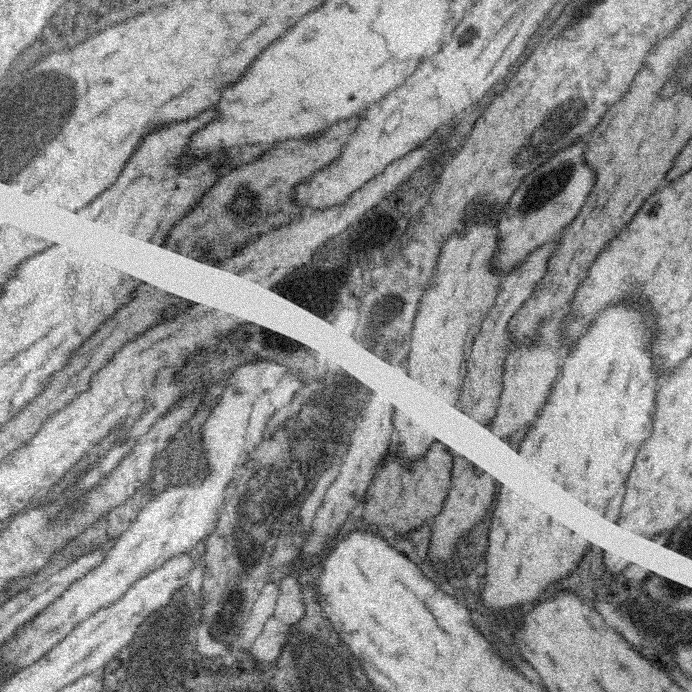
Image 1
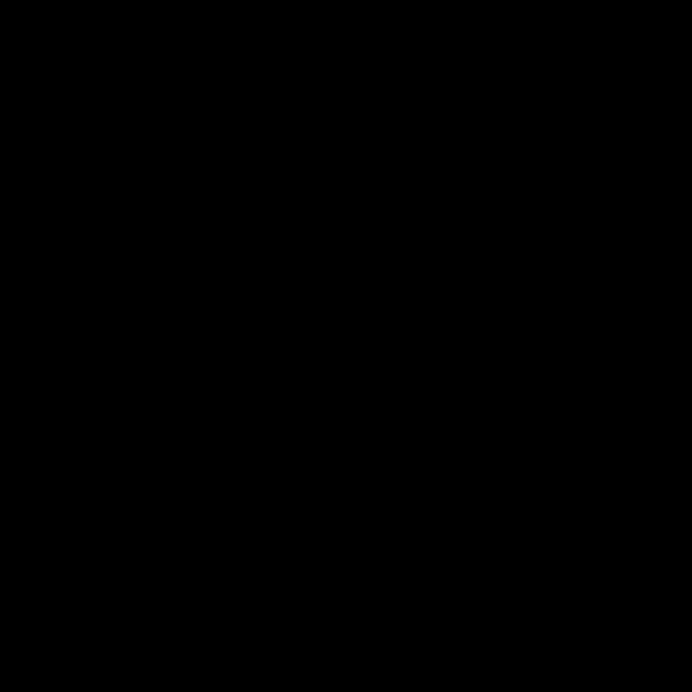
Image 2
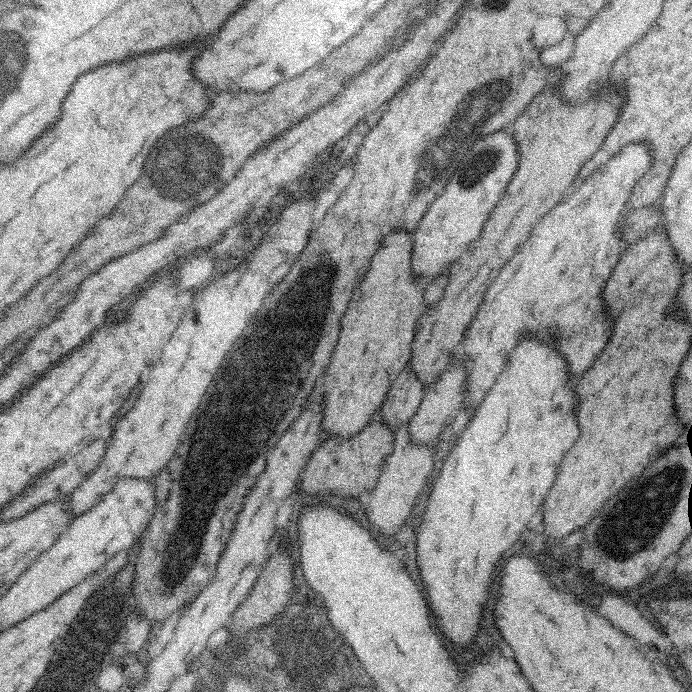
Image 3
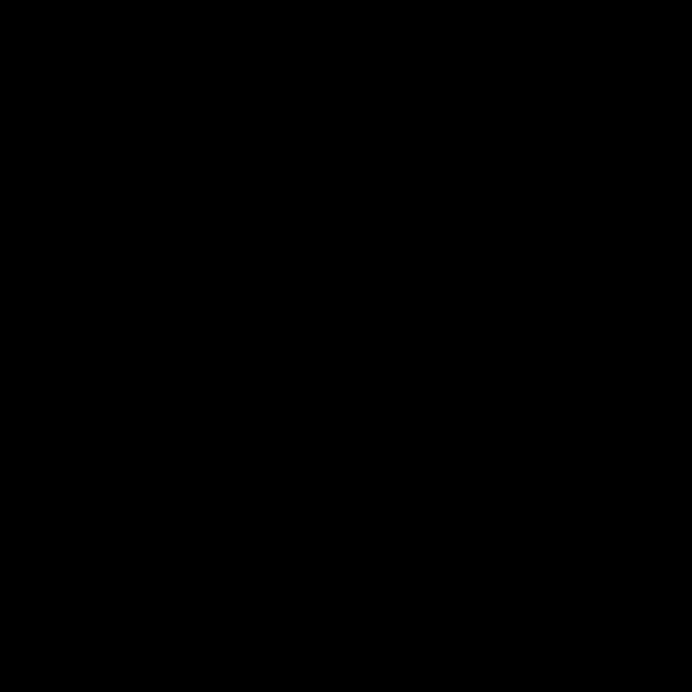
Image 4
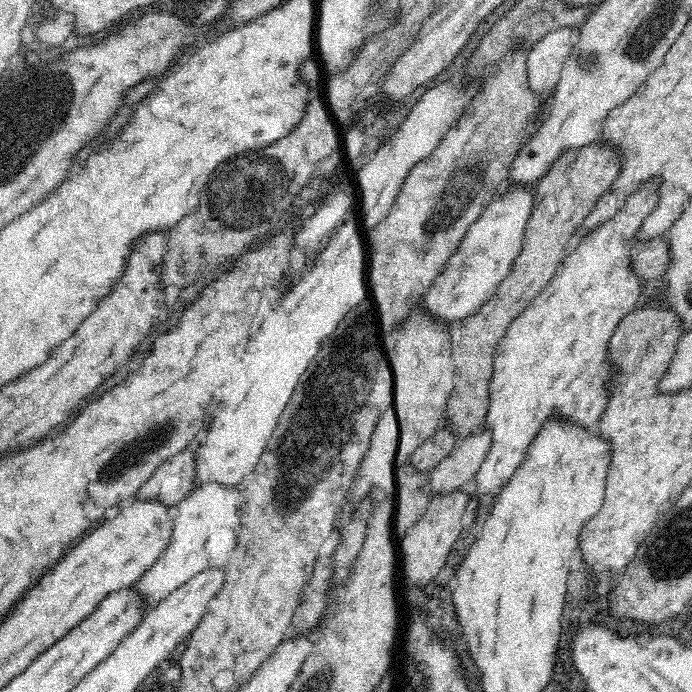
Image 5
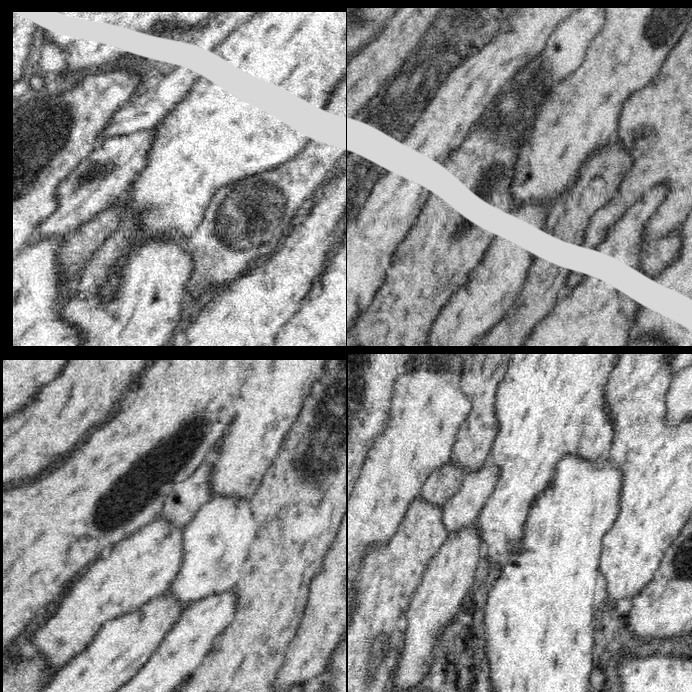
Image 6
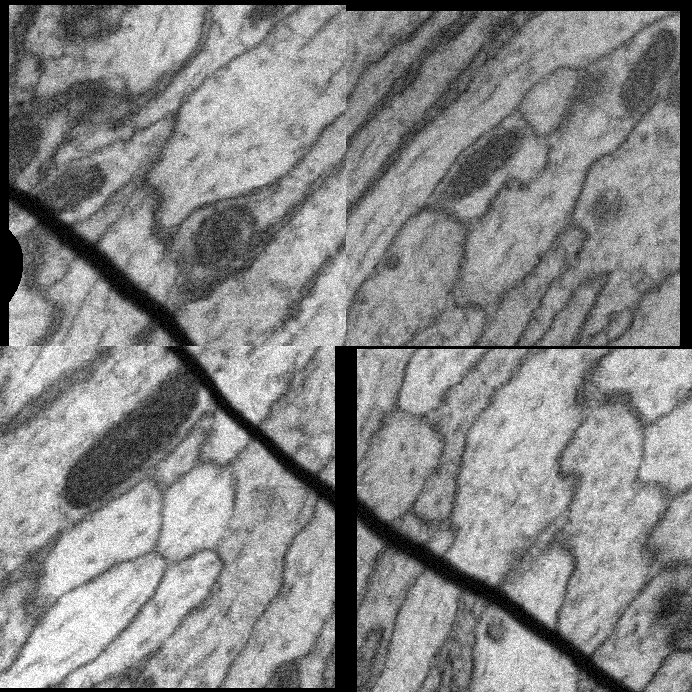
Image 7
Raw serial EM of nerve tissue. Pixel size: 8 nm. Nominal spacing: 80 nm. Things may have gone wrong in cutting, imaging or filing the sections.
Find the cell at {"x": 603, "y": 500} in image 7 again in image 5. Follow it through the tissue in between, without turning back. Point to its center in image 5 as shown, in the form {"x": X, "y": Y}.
{"x": 654, "y": 458}

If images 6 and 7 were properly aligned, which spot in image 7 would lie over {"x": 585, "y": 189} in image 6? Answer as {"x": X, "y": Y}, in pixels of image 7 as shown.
{"x": 549, "y": 255}

